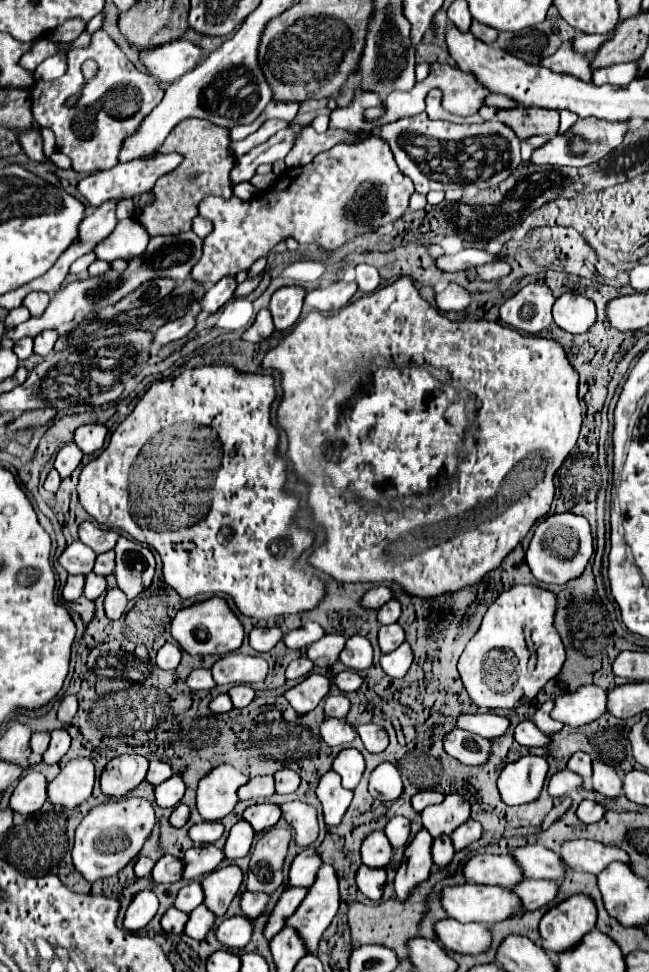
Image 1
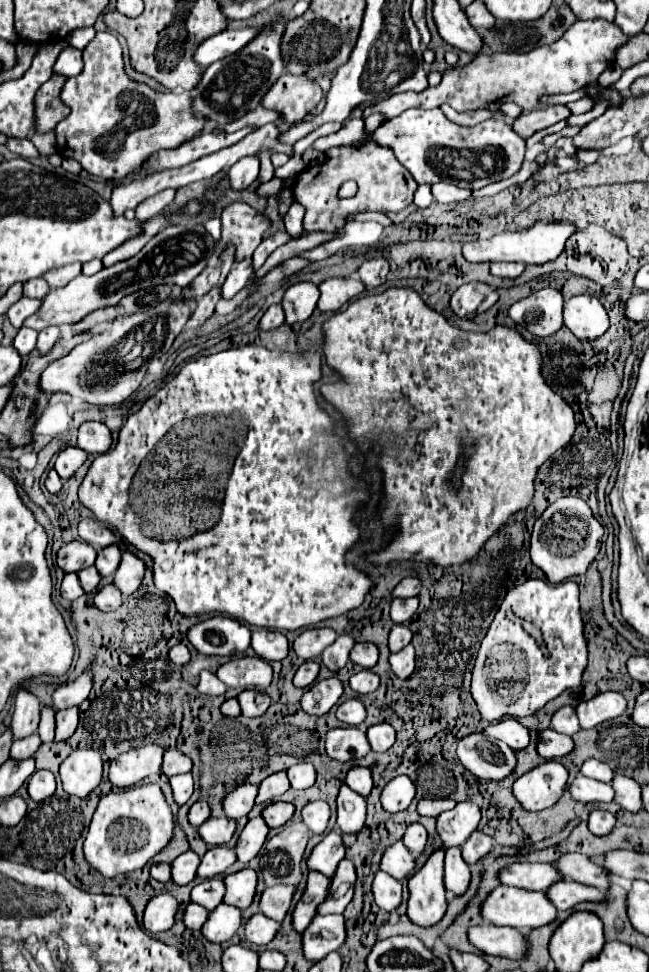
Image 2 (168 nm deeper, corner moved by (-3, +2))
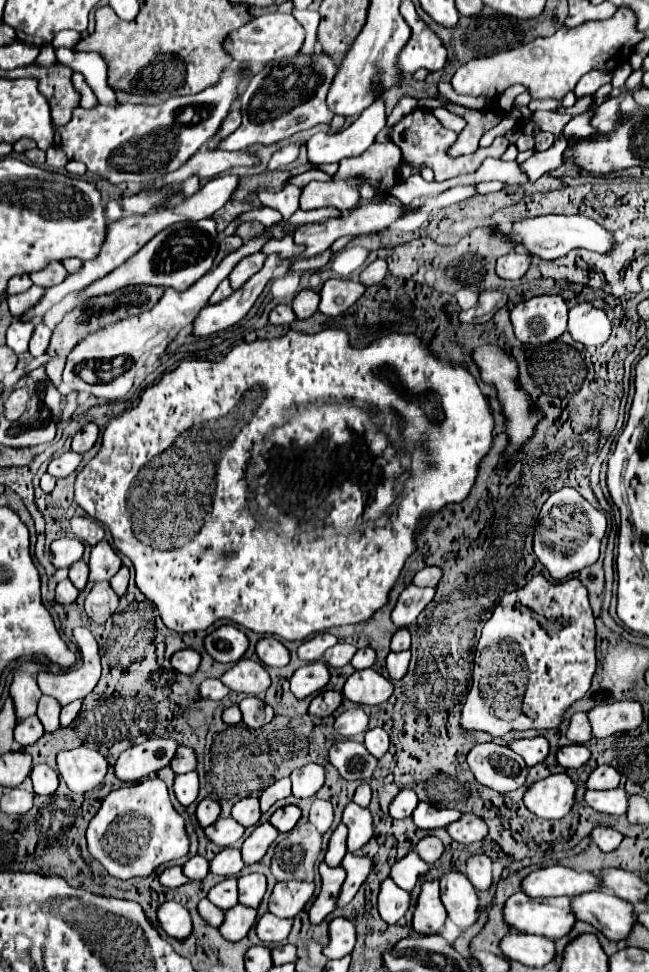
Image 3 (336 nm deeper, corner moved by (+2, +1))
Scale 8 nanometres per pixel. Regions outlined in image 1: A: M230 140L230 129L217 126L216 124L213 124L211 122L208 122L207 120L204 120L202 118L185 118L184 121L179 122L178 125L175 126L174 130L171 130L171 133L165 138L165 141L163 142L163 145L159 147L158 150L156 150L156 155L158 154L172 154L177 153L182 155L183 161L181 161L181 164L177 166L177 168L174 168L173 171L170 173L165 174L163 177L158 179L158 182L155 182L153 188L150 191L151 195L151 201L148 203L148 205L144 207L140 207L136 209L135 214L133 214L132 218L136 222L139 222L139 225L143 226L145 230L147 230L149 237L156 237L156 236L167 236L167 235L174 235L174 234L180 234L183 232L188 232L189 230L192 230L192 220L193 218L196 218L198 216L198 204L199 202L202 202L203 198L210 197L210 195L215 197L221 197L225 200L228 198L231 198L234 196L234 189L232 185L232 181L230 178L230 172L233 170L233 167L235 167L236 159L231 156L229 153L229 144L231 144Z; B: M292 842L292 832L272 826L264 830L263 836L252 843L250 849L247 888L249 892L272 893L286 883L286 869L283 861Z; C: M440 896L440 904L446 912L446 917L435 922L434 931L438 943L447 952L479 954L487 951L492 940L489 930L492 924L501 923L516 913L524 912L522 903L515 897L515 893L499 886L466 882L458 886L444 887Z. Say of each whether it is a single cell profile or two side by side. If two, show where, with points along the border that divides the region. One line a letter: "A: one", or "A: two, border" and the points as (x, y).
A: one
B: one
C: two, border (446, 917), (449, 916), (464, 922), (485, 923), (490, 926)

